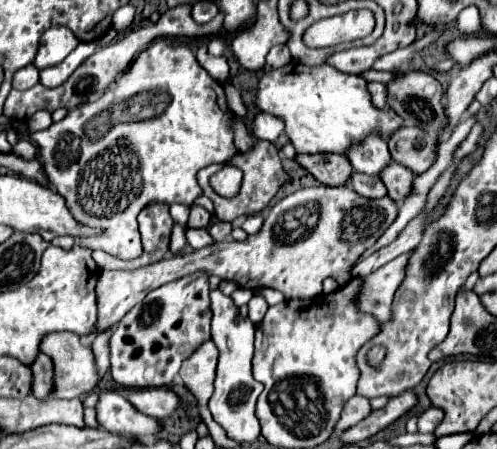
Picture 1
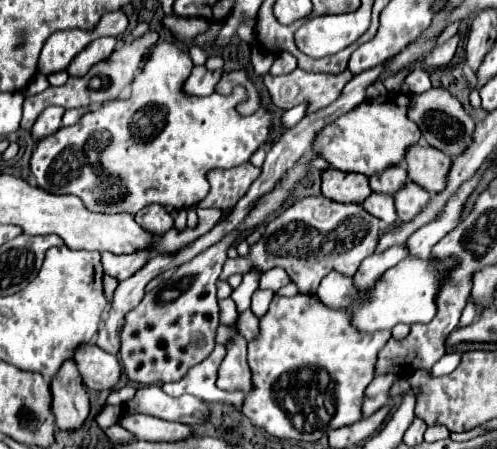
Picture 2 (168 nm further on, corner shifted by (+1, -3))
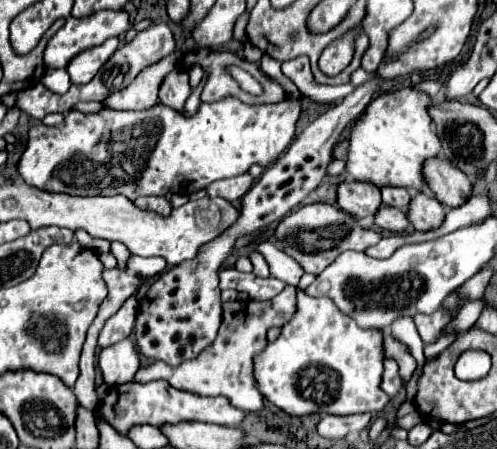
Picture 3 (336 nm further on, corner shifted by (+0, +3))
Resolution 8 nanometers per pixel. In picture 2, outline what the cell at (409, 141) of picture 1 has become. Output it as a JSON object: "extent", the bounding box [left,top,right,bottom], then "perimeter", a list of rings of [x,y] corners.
{"extent":[405,144,451,192],"perimeter":[[[413,144],[405,156],[407,176],[427,192],[441,192],[445,188],[445,176],[451,166],[451,158],[427,144]]]}

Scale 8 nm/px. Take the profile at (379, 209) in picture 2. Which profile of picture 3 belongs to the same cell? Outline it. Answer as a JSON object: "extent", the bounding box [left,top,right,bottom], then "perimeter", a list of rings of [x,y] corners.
{"extent":[374,206,410,232],"perimeter":[[[382,206],[374,220],[376,220],[376,226],[390,230],[390,232],[406,232],[410,228],[406,214],[396,208],[388,208],[388,206]]]}

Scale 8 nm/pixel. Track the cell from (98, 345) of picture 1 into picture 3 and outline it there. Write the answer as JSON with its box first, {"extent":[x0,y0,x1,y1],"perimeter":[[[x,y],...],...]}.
{"extent":[98,296,138,348],"perimeter":[[[132,296],[122,304],[122,308],[112,318],[106,320],[106,324],[100,332],[100,338],[98,338],[98,346],[108,348],[108,346],[128,338],[134,328],[136,312],[138,312],[138,298]]]}

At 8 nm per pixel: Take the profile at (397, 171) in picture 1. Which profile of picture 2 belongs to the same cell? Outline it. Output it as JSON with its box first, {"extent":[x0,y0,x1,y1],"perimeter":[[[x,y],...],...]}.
{"extent":[393,182,429,222],"perimeter":[[[407,182],[399,192],[395,192],[393,198],[395,198],[395,208],[397,208],[399,220],[409,222],[427,204],[429,192],[423,192],[423,188],[419,188],[417,184]]]}

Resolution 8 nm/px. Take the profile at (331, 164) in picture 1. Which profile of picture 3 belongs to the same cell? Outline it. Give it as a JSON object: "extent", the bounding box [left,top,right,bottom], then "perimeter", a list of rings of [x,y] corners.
{"extent":[338,182,382,218],"perimeter":[[[342,182],[338,186],[338,206],[356,218],[374,216],[382,206],[380,188],[366,182]]]}

